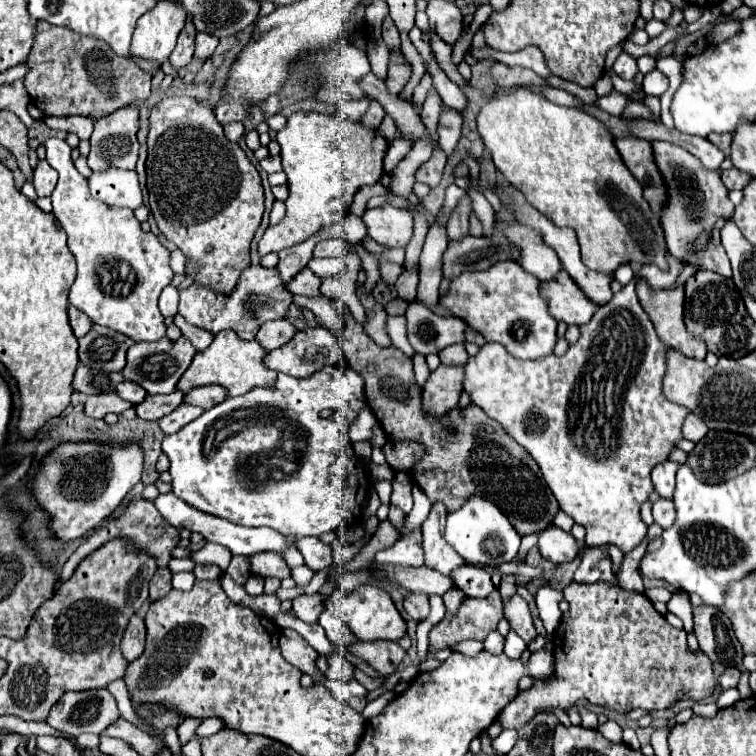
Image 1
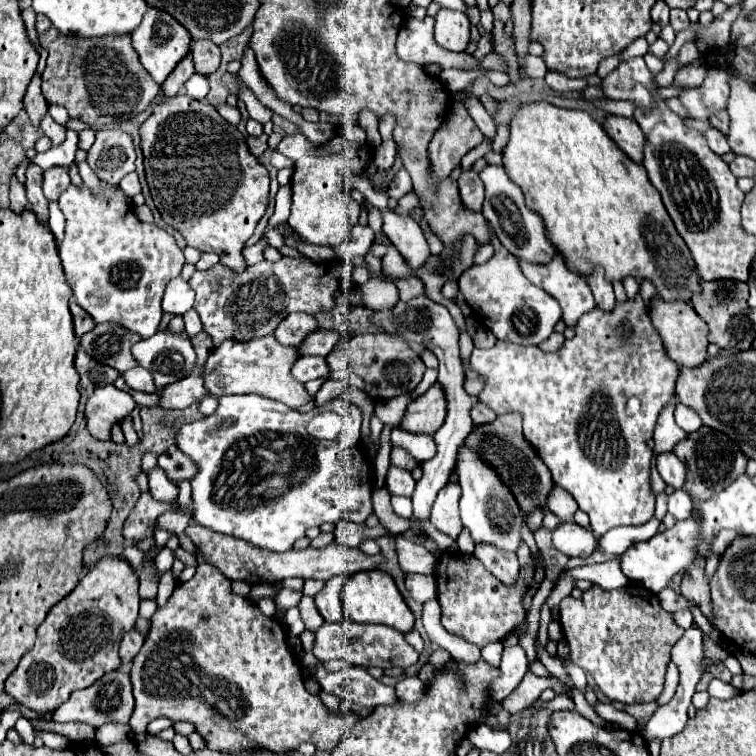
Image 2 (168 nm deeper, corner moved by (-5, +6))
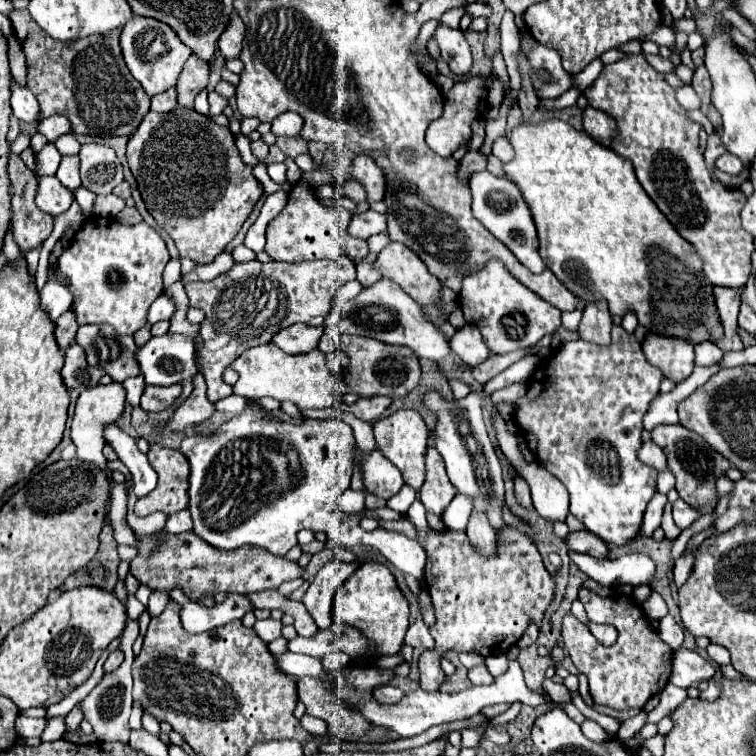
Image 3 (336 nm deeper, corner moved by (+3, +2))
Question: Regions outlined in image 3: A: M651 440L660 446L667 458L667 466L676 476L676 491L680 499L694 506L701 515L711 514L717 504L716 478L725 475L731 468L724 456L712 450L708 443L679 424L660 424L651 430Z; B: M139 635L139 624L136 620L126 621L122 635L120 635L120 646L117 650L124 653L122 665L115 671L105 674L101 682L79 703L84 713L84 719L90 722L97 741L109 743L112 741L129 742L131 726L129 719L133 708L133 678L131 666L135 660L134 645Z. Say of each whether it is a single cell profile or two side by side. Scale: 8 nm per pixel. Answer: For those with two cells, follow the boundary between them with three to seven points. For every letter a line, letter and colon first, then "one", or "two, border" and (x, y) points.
A: one
B: one

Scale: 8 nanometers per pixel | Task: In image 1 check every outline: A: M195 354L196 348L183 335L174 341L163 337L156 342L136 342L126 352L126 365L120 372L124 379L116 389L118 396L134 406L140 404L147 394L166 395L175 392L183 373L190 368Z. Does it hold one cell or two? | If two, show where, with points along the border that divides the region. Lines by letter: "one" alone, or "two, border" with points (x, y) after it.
A: two, border (123, 379), (135, 381), (147, 393)

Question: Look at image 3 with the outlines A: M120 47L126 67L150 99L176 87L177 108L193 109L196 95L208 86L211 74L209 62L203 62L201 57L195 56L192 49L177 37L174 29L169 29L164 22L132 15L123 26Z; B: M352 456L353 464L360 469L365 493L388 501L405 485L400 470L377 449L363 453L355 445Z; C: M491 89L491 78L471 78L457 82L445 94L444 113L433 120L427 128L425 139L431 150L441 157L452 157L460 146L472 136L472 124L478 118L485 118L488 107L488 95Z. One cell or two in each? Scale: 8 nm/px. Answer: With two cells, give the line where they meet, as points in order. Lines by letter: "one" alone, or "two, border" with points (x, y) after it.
A: two, border (192, 52), (185, 61), (175, 86)
B: one
C: one

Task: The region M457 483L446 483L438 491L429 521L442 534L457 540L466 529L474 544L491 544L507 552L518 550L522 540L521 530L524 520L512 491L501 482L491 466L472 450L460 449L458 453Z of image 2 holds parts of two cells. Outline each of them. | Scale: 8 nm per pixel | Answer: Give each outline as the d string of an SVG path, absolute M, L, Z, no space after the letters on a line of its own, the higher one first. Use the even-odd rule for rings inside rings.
M460 449L454 468L461 488L459 516L463 529L468 531L475 545L491 544L500 550L516 553L523 542L520 533L524 518L512 491L501 482L494 469L472 450Z
M446 483L436 495L429 519L434 528L452 540L457 540L463 530L459 516L460 498L461 488L458 483Z

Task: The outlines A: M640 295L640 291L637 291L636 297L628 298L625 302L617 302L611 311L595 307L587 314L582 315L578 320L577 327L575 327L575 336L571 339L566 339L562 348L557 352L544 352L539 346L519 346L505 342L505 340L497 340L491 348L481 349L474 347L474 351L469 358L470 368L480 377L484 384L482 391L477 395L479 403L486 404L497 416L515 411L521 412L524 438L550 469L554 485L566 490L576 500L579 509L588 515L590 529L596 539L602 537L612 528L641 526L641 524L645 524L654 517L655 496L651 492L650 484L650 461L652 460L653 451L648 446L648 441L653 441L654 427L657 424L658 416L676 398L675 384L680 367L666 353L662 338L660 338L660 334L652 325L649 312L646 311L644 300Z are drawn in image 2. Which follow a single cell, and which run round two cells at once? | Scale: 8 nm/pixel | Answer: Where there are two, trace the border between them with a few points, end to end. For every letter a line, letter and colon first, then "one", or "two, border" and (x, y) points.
A: one

